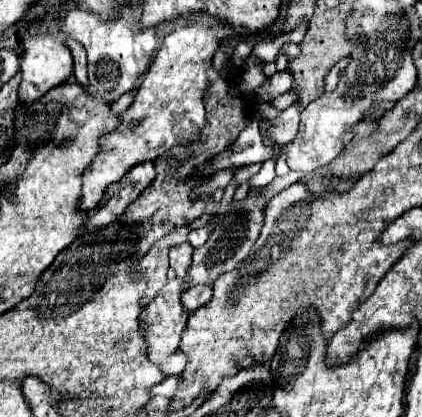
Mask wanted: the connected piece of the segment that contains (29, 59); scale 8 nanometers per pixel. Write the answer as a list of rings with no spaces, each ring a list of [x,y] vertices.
[[[28,36],[24,40],[24,58],[22,58],[22,84],[18,90],[18,102],[20,104],[32,104],[40,100],[48,90],[64,84],[70,80],[74,66],[72,66],[72,54],[70,50],[54,36]]]

